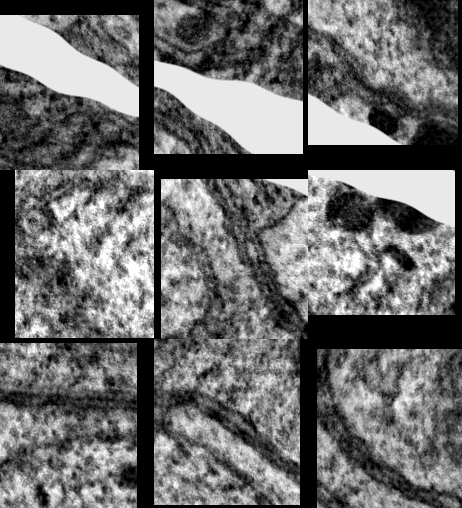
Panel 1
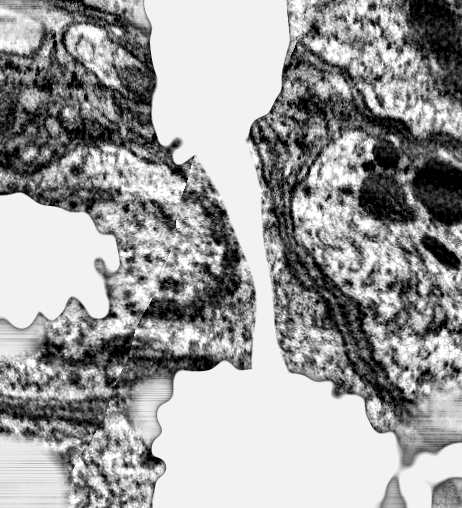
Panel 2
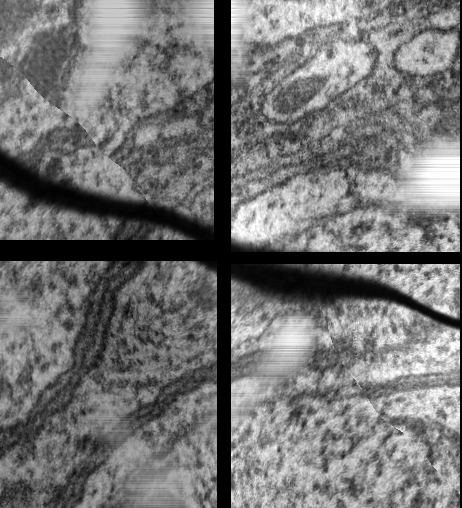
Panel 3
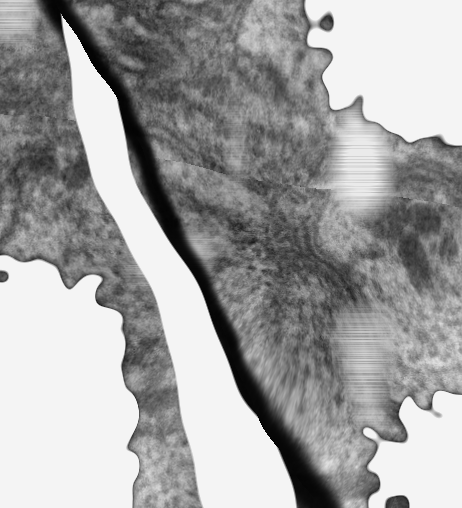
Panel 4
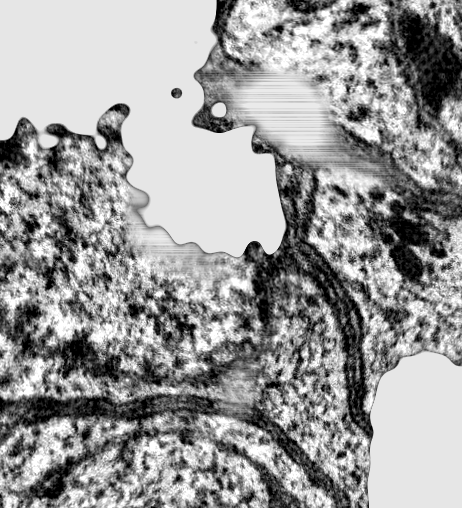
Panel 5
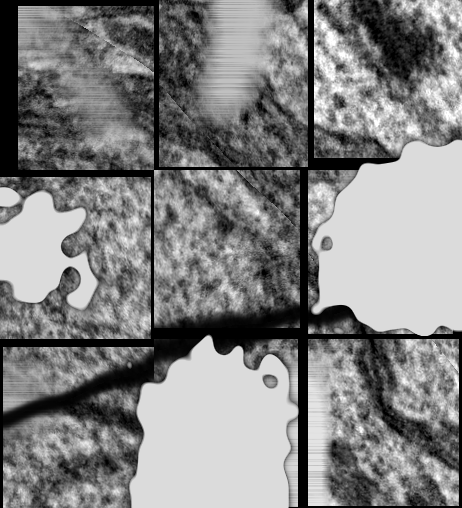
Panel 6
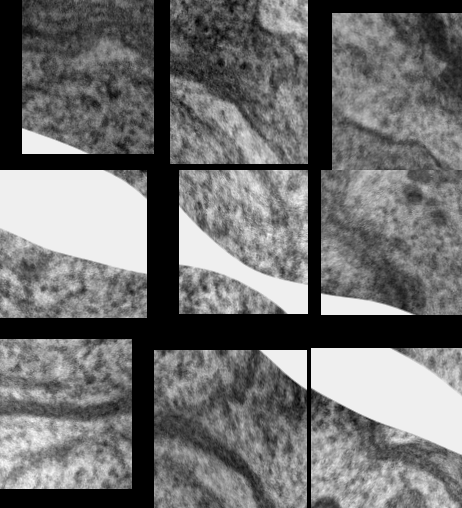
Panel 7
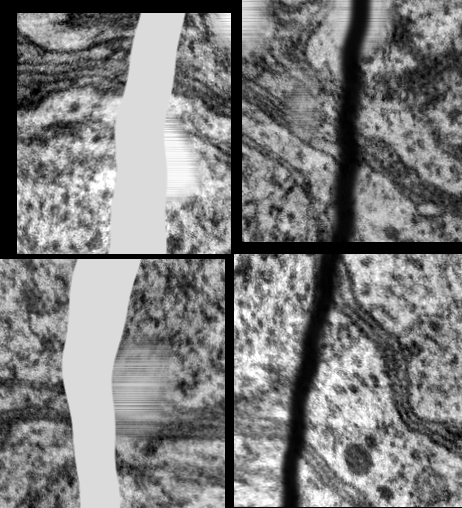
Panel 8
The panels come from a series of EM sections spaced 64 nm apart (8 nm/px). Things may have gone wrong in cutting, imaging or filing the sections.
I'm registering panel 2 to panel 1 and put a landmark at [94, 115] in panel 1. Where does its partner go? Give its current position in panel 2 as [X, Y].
[82, 110]

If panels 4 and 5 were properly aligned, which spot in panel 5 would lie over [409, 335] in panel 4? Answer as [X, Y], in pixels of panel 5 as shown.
[389, 322]

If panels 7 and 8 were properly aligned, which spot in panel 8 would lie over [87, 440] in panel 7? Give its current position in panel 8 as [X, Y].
[128, 458]

